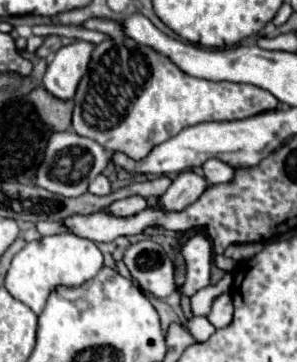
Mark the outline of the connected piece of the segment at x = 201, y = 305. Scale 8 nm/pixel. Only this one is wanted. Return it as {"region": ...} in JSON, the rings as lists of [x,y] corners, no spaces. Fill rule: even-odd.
{"region":[[[225,274],[225,278],[217,286],[207,286],[207,288],[201,288],[199,292],[195,292],[191,296],[191,312],[193,312],[193,316],[207,316],[209,310],[211,310],[213,300],[219,294],[229,292],[231,282],[233,282],[233,276],[231,274]]]}

